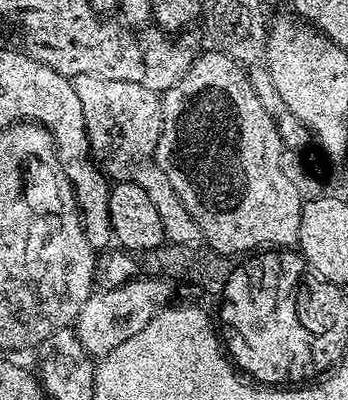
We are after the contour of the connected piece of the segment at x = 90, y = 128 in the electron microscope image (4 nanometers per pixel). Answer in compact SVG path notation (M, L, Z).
M82 73L72 79L72 84L78 101L82 101L90 155L100 170L109 180L142 185L142 189L150 193L150 201L154 201L154 209L158 209L158 217L162 217L167 242L199 244L202 239L200 226L190 217L186 205L182 205L165 168L156 164L156 146L160 139L162 143L162 128L166 123L160 108L161 96L142 85L134 85L134 81L110 81L107 73Z

